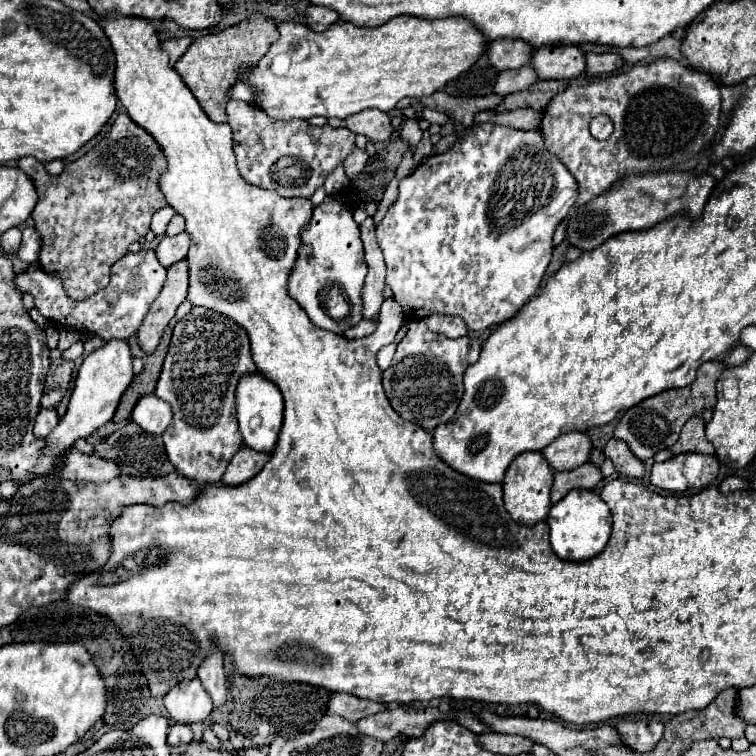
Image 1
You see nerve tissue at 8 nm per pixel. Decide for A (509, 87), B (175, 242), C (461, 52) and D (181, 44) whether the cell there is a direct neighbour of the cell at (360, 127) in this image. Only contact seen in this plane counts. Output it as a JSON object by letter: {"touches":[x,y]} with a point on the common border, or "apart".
{"A":"apart","B":"apart","C":{"touches":[367,109]},"D":"apart"}

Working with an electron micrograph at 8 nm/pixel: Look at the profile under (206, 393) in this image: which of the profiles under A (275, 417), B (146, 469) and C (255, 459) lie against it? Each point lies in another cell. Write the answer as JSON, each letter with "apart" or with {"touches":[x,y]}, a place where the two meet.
{"A":{"touches":[236,406]},"B":{"touches":[166,453]},"C":{"touches":[229,463]}}

